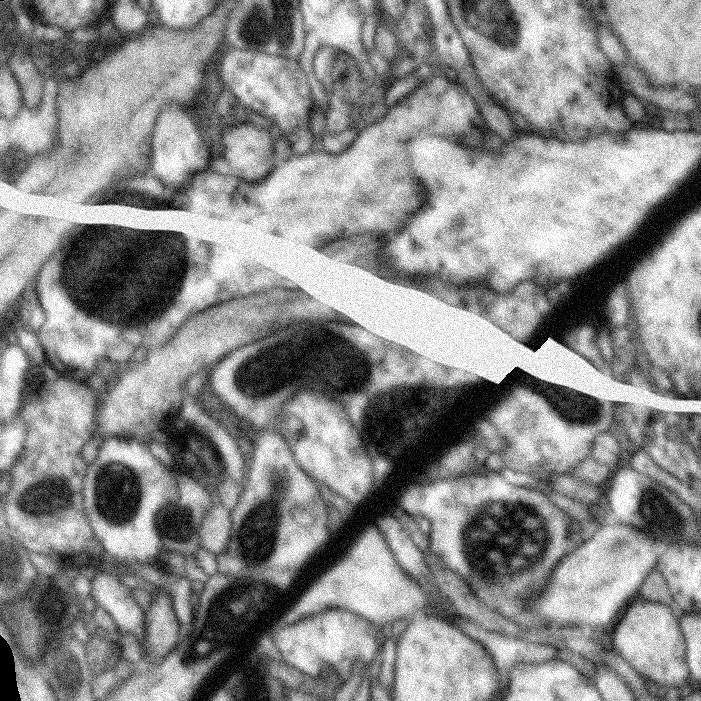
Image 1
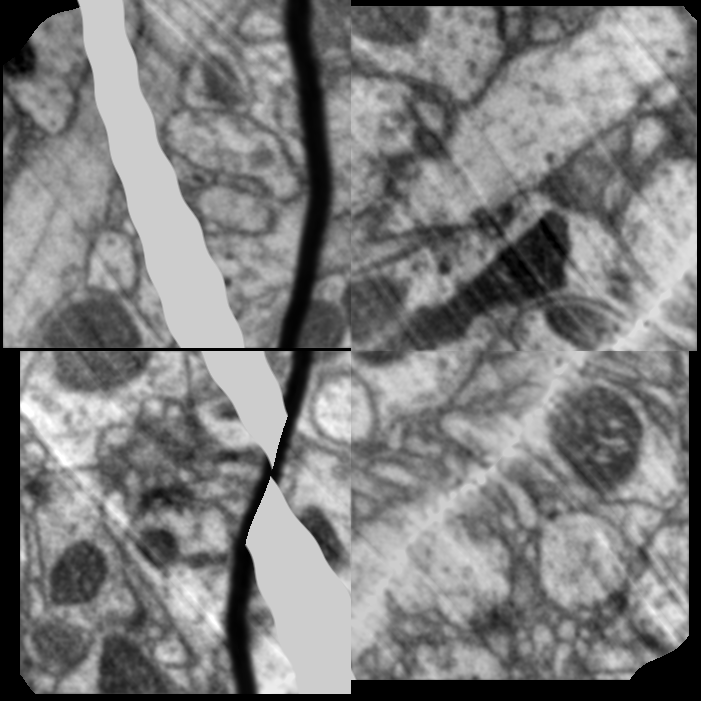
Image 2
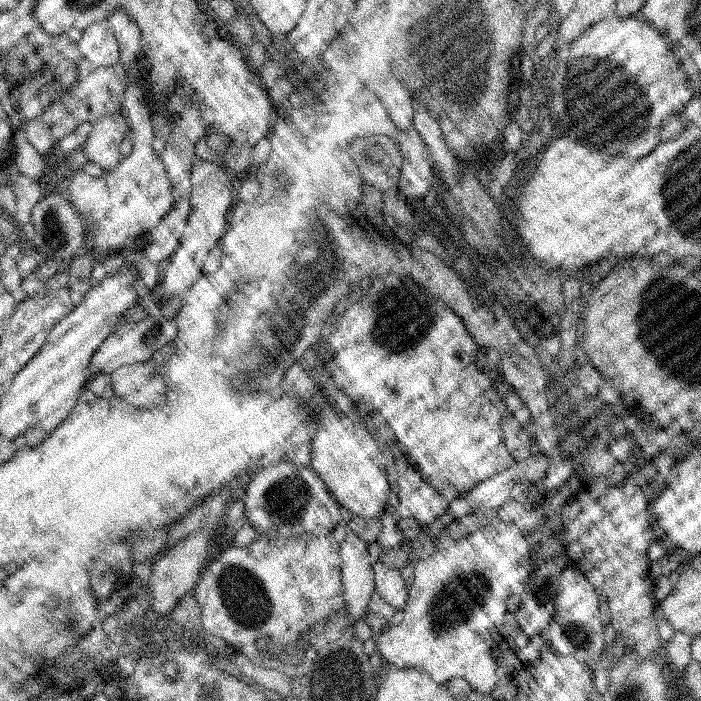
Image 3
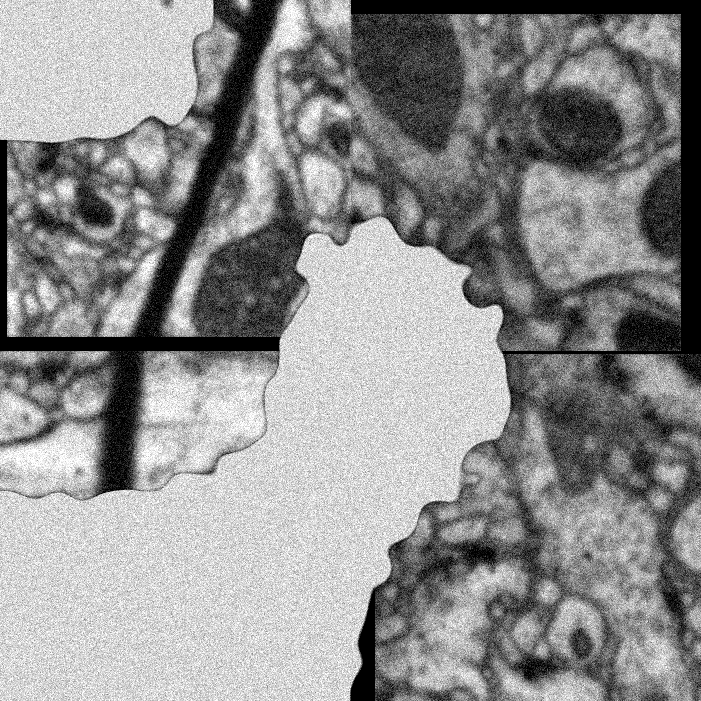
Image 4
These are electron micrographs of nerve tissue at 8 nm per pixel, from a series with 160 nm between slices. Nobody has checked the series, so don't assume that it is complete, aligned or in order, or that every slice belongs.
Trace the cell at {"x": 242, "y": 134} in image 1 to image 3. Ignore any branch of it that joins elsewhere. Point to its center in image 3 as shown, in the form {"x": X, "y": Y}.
{"x": 338, "y": 179}

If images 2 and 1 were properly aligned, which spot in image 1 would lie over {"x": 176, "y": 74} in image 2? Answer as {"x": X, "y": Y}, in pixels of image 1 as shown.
{"x": 253, "y": 13}

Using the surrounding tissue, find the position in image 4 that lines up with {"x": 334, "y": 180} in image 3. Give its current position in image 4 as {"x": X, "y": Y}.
{"x": 311, "y": 170}

